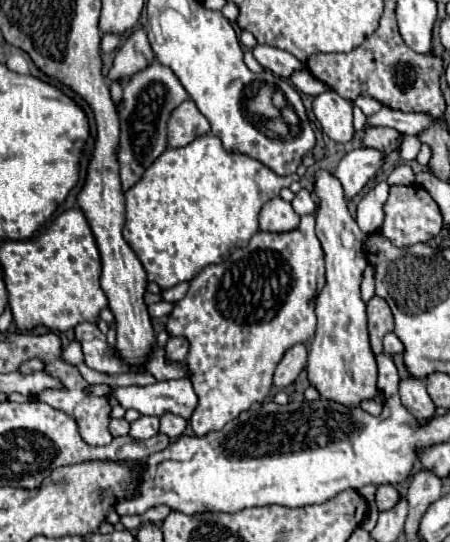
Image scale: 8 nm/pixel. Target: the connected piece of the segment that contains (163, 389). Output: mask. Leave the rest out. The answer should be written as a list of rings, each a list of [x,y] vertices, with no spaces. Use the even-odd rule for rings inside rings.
[[[188,377],[158,381],[146,387],[108,387],[108,385],[92,385],[88,389],[94,395],[112,393],[124,409],[136,409],[140,415],[156,415],[160,417],[164,411],[172,411],[184,419],[190,419],[196,409],[196,393]]]

